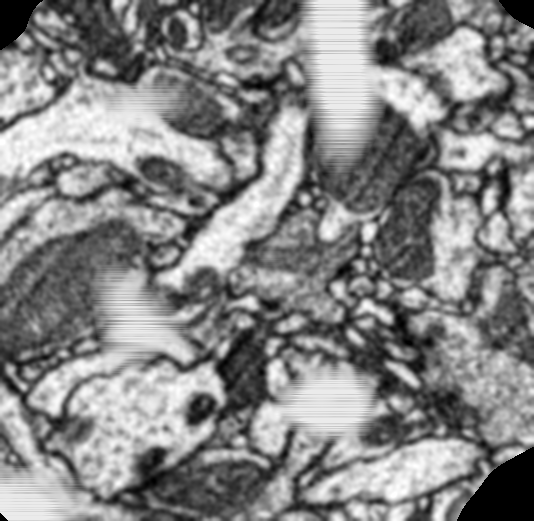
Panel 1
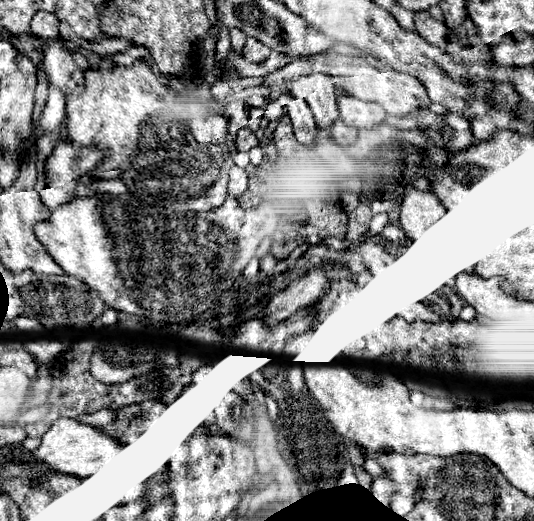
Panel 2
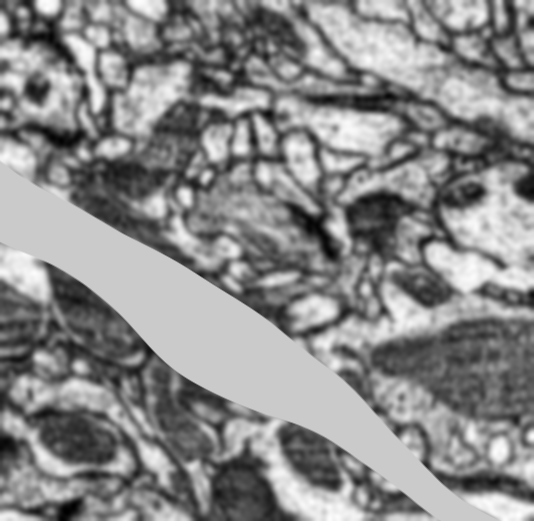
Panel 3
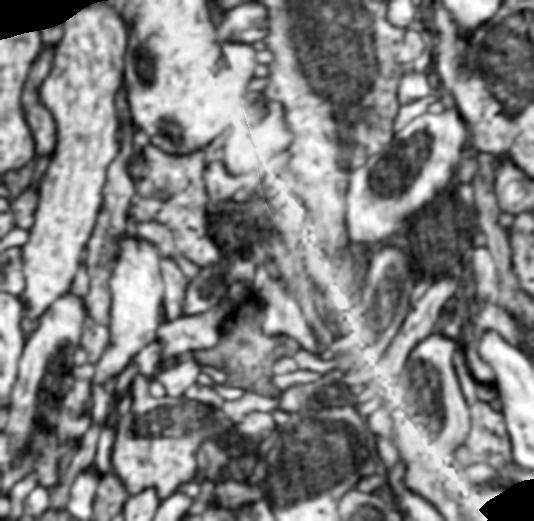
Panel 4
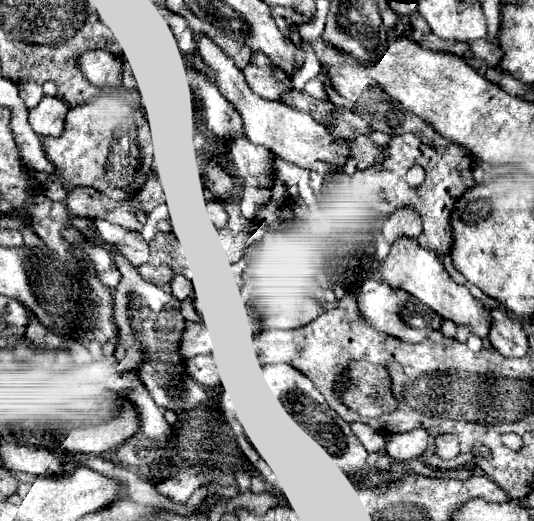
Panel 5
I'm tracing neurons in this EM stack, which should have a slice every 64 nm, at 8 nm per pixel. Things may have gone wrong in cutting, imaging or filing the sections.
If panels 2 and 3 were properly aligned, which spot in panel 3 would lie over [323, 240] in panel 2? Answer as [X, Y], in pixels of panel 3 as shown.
[321, 279]

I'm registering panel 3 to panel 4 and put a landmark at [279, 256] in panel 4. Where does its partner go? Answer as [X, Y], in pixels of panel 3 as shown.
[346, 263]

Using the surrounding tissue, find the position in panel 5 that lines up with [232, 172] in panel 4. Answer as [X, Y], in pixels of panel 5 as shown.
[403, 251]

